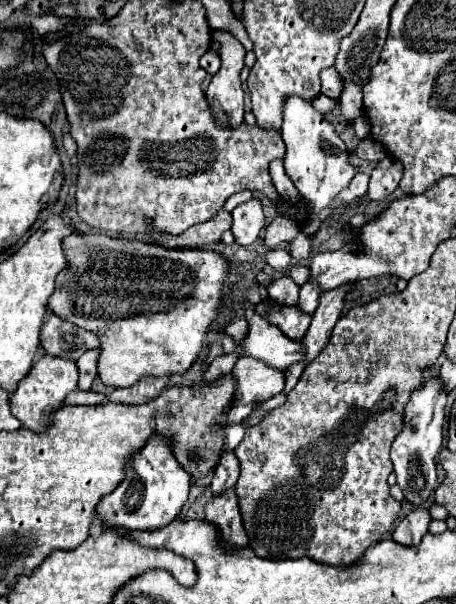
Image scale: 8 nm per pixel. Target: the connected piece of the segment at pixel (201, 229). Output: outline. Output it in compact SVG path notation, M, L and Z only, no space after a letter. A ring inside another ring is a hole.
M222 209L210 221L192 225L190 229L186 229L186 233L178 237L162 237L162 233L152 233L152 237L154 237L154 243L160 243L162 247L178 249L178 247L190 247L198 243L218 243L220 235L226 229L230 229L230 213Z

